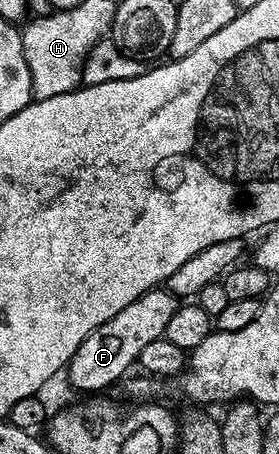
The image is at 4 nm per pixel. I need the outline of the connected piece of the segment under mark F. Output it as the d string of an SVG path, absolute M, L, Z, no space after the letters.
M168 288L148 290L139 296L139 300L131 300L123 312L115 312L107 324L99 324L99 328L79 344L79 352L75 352L67 367L70 384L77 390L89 390L85 392L108 391L105 389L112 382L119 381L121 377L124 379L130 373L128 370L140 359L145 345L165 337L167 323L171 316L175 316L178 305L179 300Z

